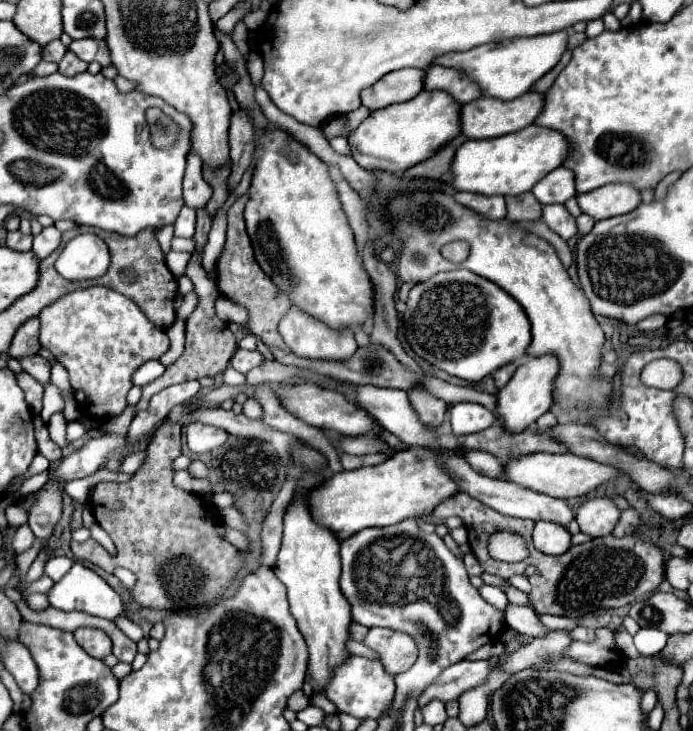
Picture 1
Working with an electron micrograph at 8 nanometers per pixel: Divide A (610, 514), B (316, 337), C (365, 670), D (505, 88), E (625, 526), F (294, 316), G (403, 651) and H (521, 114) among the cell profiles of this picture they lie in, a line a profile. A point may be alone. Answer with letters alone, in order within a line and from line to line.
A
B F
C
D
E
G
H

